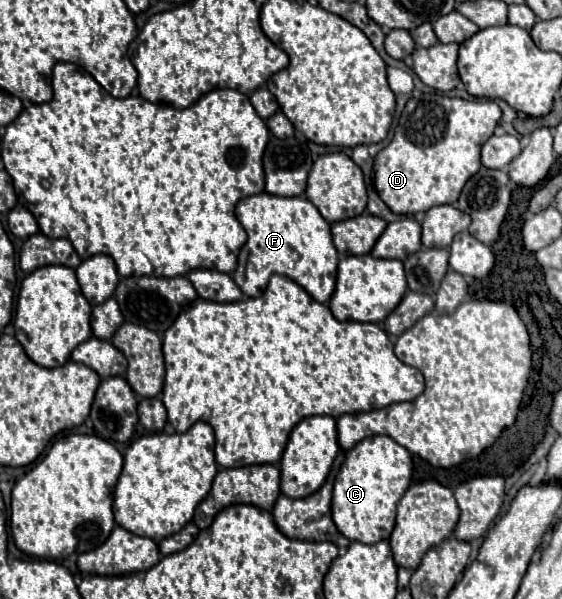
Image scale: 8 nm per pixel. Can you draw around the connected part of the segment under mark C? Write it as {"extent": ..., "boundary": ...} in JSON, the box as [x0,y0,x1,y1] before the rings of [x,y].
{"extent":[333,435,411,543],"boundary":[[[373,435],[347,451],[333,485],[333,521],[337,529],[359,543],[387,539],[395,525],[395,507],[411,483],[411,453],[387,435]]]}

